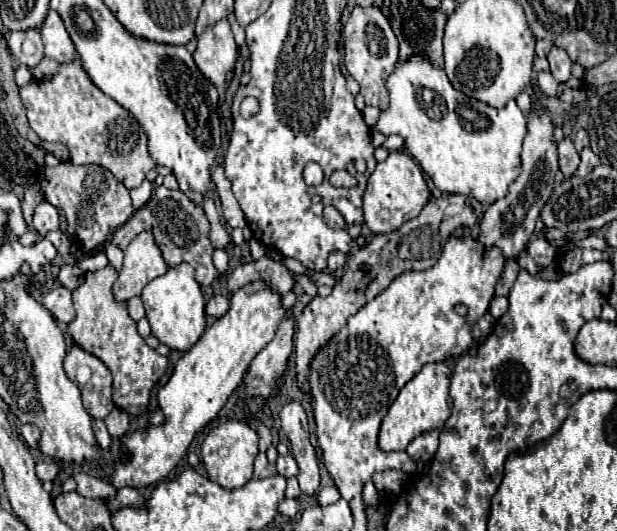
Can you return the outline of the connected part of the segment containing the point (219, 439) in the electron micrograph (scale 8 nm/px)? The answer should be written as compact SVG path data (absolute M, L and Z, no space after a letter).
M228 420L216 426L202 444L202 462L206 474L212 482L220 484L224 490L242 488L252 478L252 464L258 454L258 436L256 432L240 420Z

